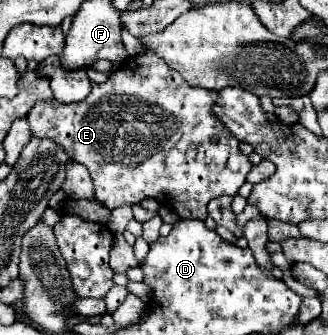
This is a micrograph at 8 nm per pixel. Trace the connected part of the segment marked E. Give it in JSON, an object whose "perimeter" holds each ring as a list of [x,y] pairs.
{"perimeter":[[[145,52],[145,54],[139,54],[139,56],[127,58],[115,72],[111,72],[111,76],[107,78],[107,82],[93,84],[91,86],[91,94],[85,100],[81,100],[81,102],[75,102],[75,104],[61,104],[57,100],[37,102],[33,106],[33,110],[29,110],[27,122],[29,122],[29,130],[31,130],[33,138],[49,138],[49,140],[57,142],[69,154],[71,160],[81,162],[89,170],[91,178],[93,178],[93,184],[95,184],[95,200],[101,202],[103,206],[107,206],[107,208],[113,210],[113,208],[119,208],[123,204],[139,204],[143,198],[155,198],[161,206],[165,204],[165,206],[173,208],[179,214],[179,218],[183,218],[183,220],[207,220],[207,204],[213,198],[219,198],[223,194],[235,196],[239,192],[239,188],[245,184],[245,178],[247,178],[249,170],[253,168],[253,164],[249,162],[249,158],[245,154],[241,154],[239,140],[235,136],[231,136],[229,130],[225,130],[225,126],[211,114],[215,98],[217,98],[215,90],[205,90],[205,88],[193,88],[193,86],[189,86],[181,78],[181,74],[177,70],[169,68],[157,54]]]}

